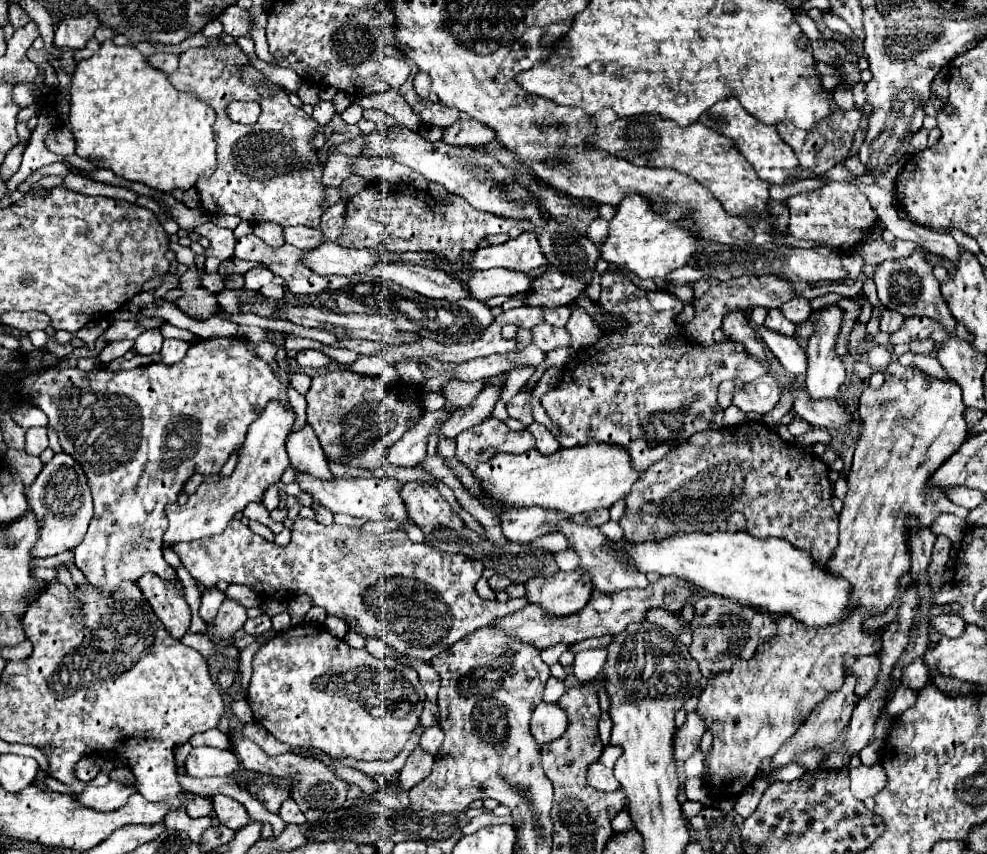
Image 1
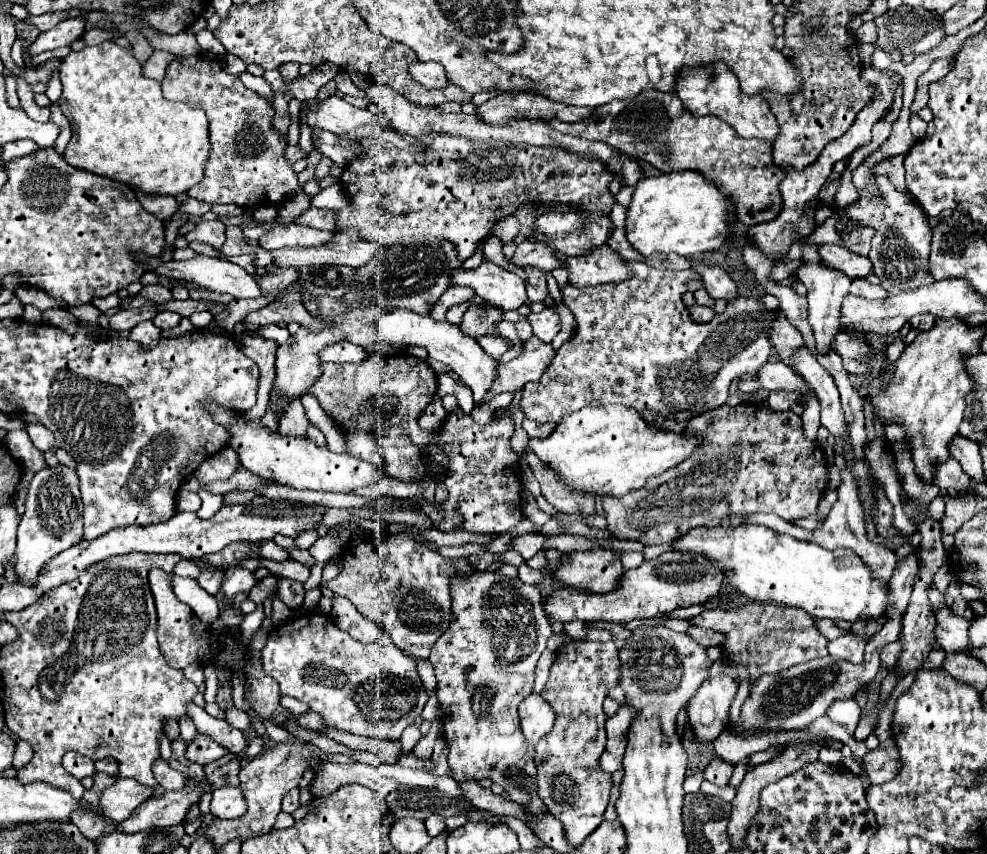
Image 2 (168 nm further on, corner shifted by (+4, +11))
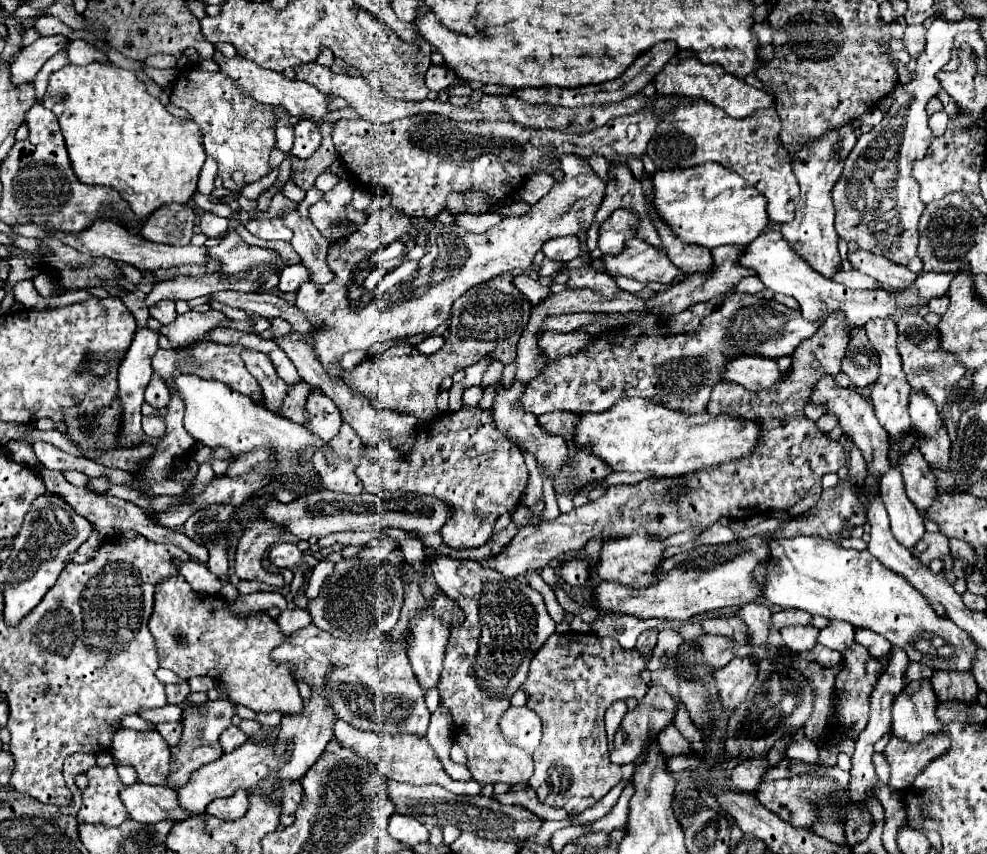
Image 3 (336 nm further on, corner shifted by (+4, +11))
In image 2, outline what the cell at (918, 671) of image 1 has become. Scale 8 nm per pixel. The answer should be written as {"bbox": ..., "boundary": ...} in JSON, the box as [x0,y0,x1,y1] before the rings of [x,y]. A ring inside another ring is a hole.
{"bbox":[882,642,902,668],"boundary":[[[892,642],[892,644],[886,644],[886,648],[882,650],[882,664],[888,666],[888,668],[896,668],[896,664],[900,662],[900,656],[902,656],[902,644],[900,642]]]}

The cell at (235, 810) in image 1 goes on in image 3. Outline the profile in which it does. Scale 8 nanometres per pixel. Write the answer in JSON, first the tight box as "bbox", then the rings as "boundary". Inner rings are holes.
{"bbox":[206,790,248,820],"boundary":[[[236,790],[230,798],[218,798],[208,804],[206,814],[220,820],[238,820],[248,810],[248,792]]]}

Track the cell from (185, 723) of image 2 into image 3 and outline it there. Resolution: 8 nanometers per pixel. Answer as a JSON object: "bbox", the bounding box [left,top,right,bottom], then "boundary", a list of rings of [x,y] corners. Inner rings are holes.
{"bbox":[164,680,190,704],"boundary":[[[186,680],[178,684],[164,684],[164,688],[166,688],[166,698],[170,704],[182,704],[186,694],[190,692],[190,686]]]}

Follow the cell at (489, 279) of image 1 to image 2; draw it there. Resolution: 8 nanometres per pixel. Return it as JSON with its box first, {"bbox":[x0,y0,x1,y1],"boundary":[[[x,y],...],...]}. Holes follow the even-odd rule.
{"bbox":[510,242,562,272],"boundary":[[[522,242],[516,246],[516,252],[512,254],[510,262],[516,268],[526,268],[526,266],[536,266],[542,272],[552,272],[554,268],[558,268],[558,264],[562,264],[562,260],[558,260],[552,252],[552,248],[548,248],[546,244],[536,244],[536,242]]]}

